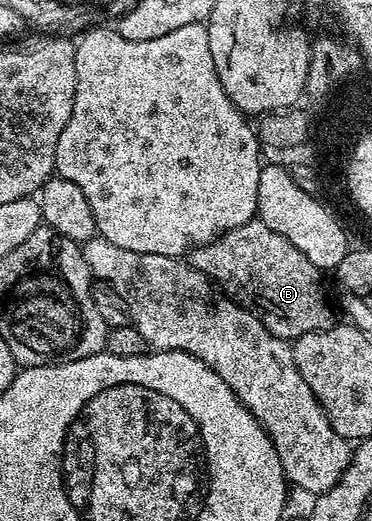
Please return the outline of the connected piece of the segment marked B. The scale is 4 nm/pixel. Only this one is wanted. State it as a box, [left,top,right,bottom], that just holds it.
[190,219,337,342]

